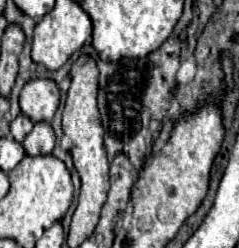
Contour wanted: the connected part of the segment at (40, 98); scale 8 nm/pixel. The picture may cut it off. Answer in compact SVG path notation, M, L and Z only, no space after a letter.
M30 80L20 92L20 110L34 124L50 122L60 104L60 90L52 80Z

